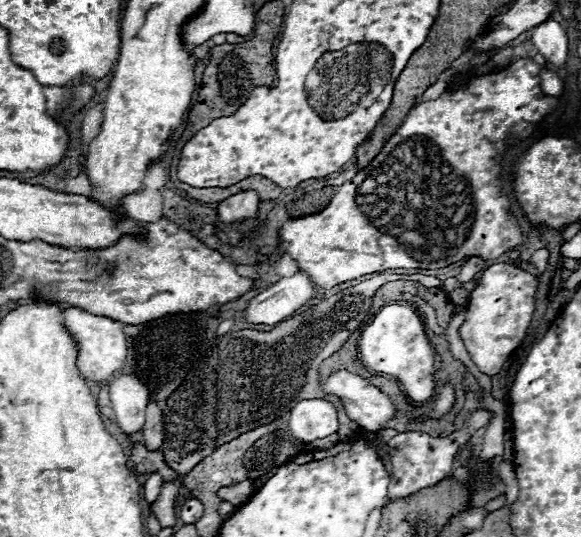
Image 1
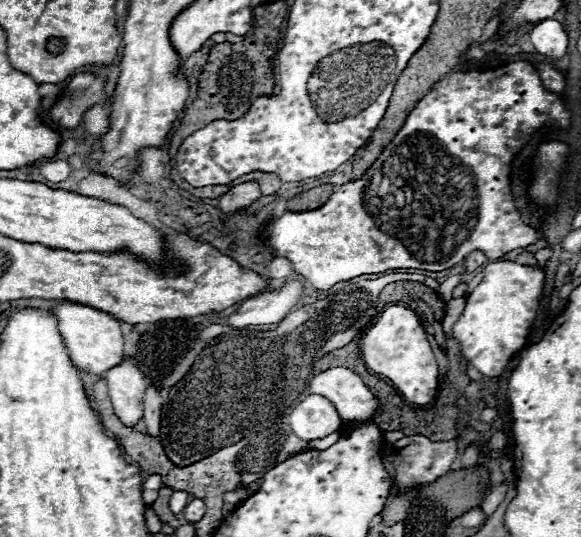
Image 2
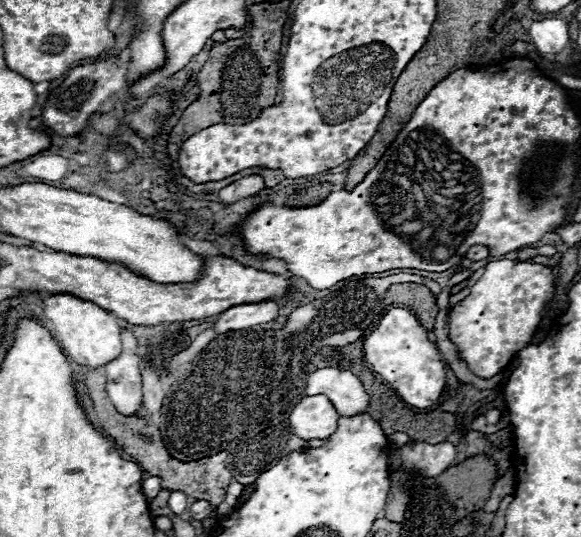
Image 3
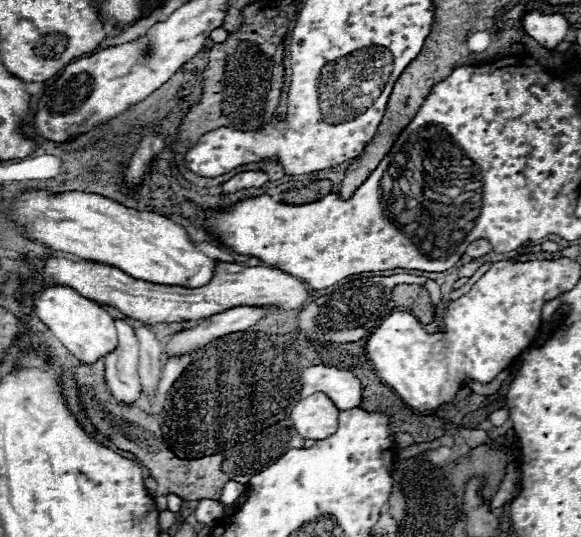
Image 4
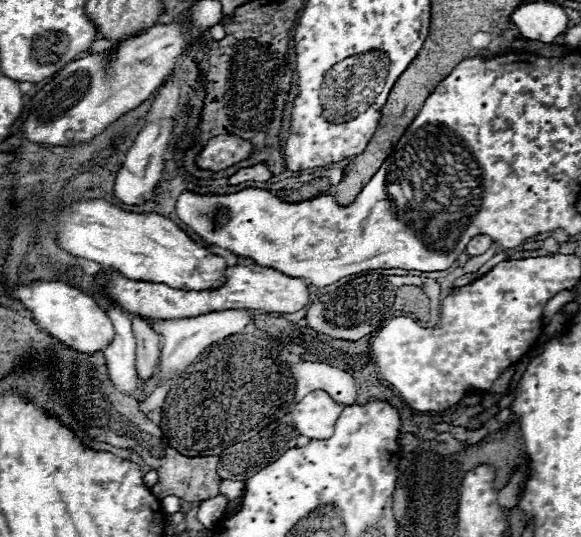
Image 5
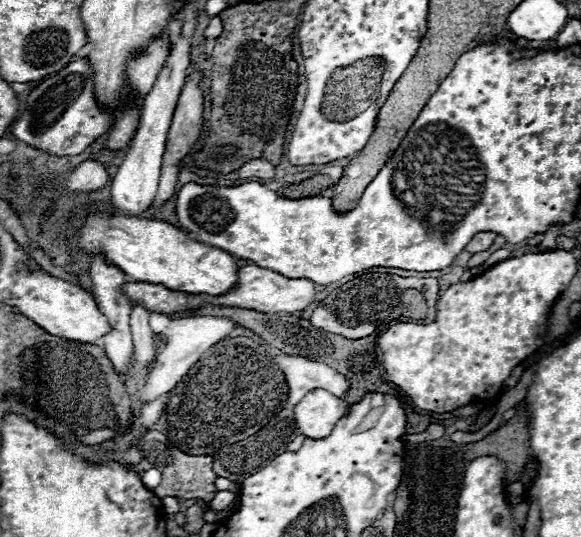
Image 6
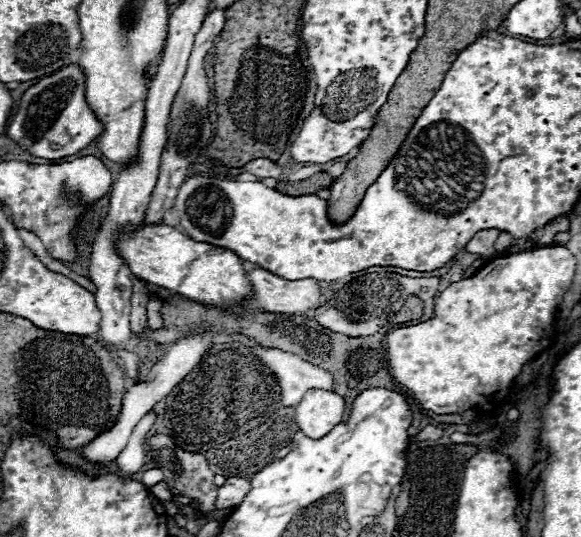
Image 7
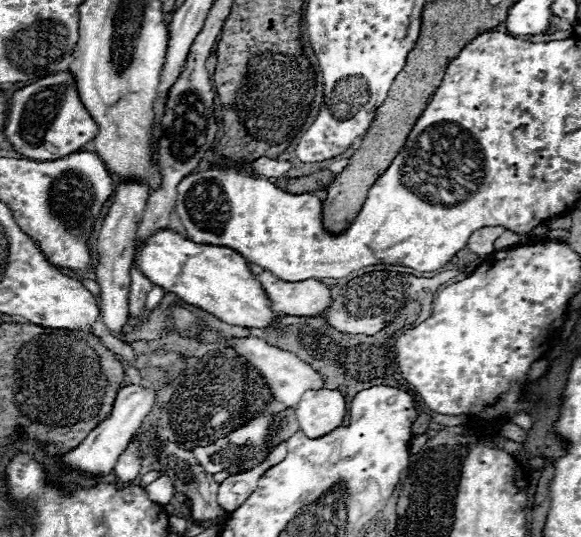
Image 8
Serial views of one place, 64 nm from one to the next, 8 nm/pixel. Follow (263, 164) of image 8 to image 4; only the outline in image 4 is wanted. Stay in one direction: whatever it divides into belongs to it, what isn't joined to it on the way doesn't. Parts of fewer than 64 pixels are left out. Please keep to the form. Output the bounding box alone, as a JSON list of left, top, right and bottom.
[222,172,268,194]

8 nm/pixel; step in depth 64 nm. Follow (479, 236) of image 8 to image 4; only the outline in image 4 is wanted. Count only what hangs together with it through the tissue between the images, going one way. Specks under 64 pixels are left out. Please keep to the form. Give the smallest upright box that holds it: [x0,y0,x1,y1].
[466,240,492,258]

